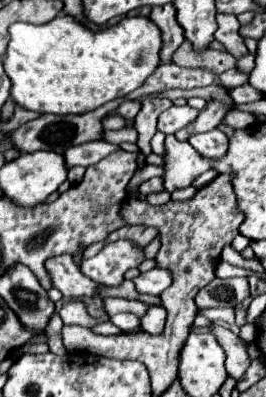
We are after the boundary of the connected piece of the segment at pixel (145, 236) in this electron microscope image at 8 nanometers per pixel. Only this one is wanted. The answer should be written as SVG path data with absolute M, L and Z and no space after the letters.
M123 226L115 232L111 232L105 244L115 242L115 240L133 240L135 244L141 244L141 248L145 248L155 236L157 236L157 230L149 228L149 226Z

